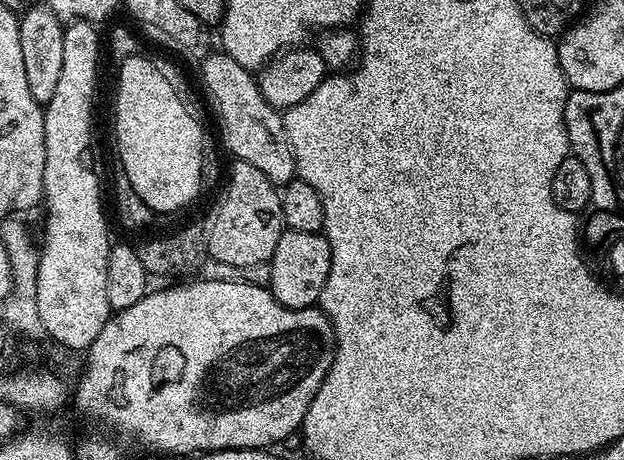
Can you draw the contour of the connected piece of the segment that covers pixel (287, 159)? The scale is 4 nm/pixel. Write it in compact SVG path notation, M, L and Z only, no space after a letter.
M223 51L209 52L207 58L201 60L199 67L201 67L202 75L200 83L204 86L209 101L212 102L212 111L216 114L217 121L220 122L220 135L224 138L229 153L232 154L231 158L246 161L246 165L254 165L254 169L260 170L271 183L277 185L289 183L291 179L297 178L296 162L294 153L290 149L290 141L286 137L283 114L277 108L272 107L270 101L266 101L266 97L262 97L262 89L257 76Z

